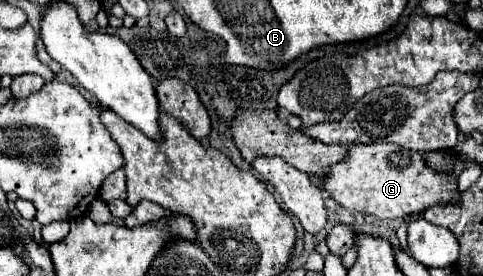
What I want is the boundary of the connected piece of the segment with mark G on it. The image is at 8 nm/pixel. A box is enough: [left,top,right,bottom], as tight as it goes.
[320,144,458,220]

